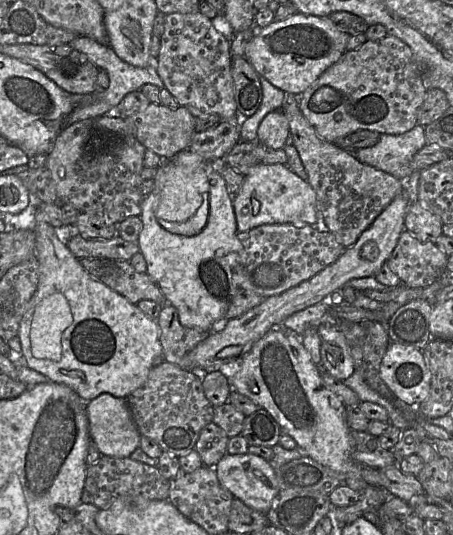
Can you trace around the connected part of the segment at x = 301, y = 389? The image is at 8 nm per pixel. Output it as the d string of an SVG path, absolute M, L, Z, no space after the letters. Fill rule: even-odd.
M282 325L273 327L250 351L244 355L241 370L230 378L233 390L247 396L260 408L269 412L282 430L290 435L297 444L296 449L304 456L344 474L344 485L363 492L368 486L358 473L357 464L350 454L351 429L346 422L346 406L334 392L327 388L309 351L303 344L303 335Z

